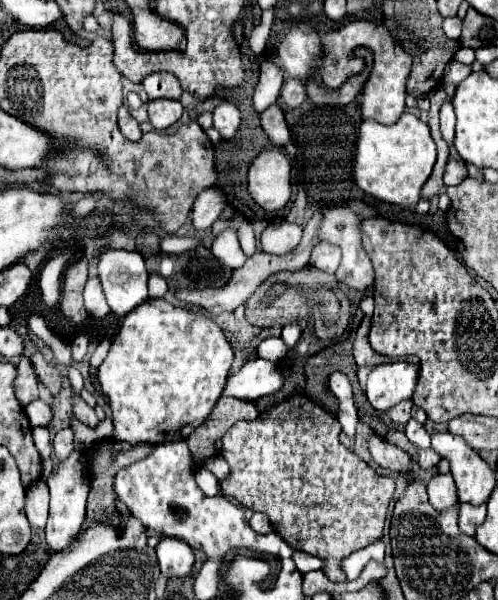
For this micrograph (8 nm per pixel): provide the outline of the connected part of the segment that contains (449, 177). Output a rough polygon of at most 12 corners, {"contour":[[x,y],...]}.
{"contour":[[448,160],[444,184],[454,186],[468,178],[464,160]]}

